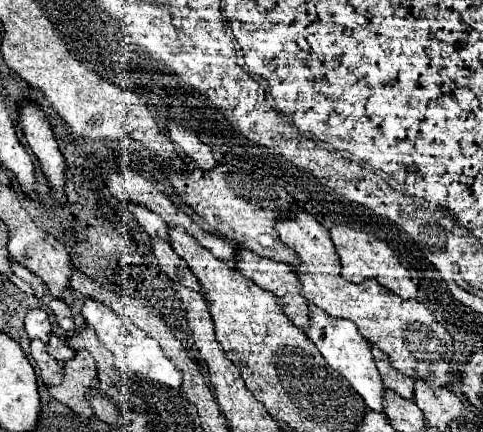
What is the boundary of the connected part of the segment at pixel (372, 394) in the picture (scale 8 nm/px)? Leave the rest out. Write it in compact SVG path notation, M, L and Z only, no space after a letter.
M311 301L307 305L309 305L309 313L307 313L309 327L305 329L305 335L309 337L309 341L315 343L317 349L321 351L321 355L325 357L325 361L351 383L351 387L363 397L363 401L367 403L369 409L383 411L383 391L385 391L385 385L383 385L383 381L381 381L381 377L377 373L369 341L359 335L357 325L353 321L333 319L331 315L327 315L323 309L319 309Z

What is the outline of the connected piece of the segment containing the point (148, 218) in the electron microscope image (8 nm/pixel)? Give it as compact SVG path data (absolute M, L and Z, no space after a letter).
M129 203L127 209L137 217L137 223L141 225L141 229L143 229L149 237L161 237L161 239L167 241L165 221L163 221L157 213L153 213L153 211L149 211L147 207L137 205L137 203Z

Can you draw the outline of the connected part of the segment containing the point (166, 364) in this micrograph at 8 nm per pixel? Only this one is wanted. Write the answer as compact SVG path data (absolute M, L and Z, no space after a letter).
M85 299L83 301L81 315L85 317L85 323L89 327L93 327L99 341L113 353L117 365L123 365L123 367L127 367L127 369L131 369L135 373L141 373L143 377L149 377L149 379L159 381L159 383L165 383L169 387L175 387L175 389L181 387L181 373L173 365L173 361L163 353L161 345L157 341L153 341L151 337L147 337L147 333L137 329L127 317L117 315L113 309L105 307L103 303L93 301L93 299Z

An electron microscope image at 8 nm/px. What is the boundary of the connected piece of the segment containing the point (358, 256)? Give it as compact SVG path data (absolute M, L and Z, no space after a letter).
M335 225L331 231L331 241L337 249L339 261L343 265L343 277L351 283L363 283L365 279L377 279L385 289L393 291L395 295L403 297L403 299L415 299L417 297L417 287L413 285L409 271L399 263L399 259L395 257L395 253L377 237L369 235L369 233L361 233L361 231L353 231L345 225Z

